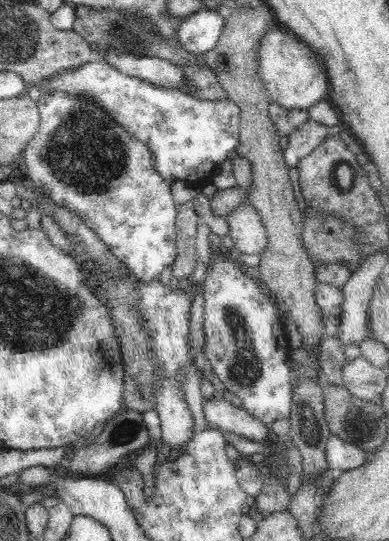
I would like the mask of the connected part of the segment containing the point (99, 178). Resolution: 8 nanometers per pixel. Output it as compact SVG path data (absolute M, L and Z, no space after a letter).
M57 89L56 92L50 92L48 96L42 96L38 99L37 106L40 117L39 129L36 135L28 141L28 145L24 147L21 156L21 164L27 171L28 176L32 178L33 183L40 191L50 197L50 200L56 206L65 207L73 211L77 217L86 223L88 228L97 233L101 241L110 250L110 253L129 269L129 273L137 281L148 283L150 279L158 279L166 267L172 266L176 257L175 219L177 212L176 204L174 204L174 200L172 199L171 183L164 180L164 177L160 176L160 173L156 171L155 159L152 157L150 147L147 147L147 143L142 143L139 139L135 139L135 136L132 136L132 133L128 132L128 129L124 129L120 124L114 123L108 117L108 112L104 108L100 108L99 103L95 103L95 100L86 100L84 96L72 96L72 93L60 92L60 89Z

